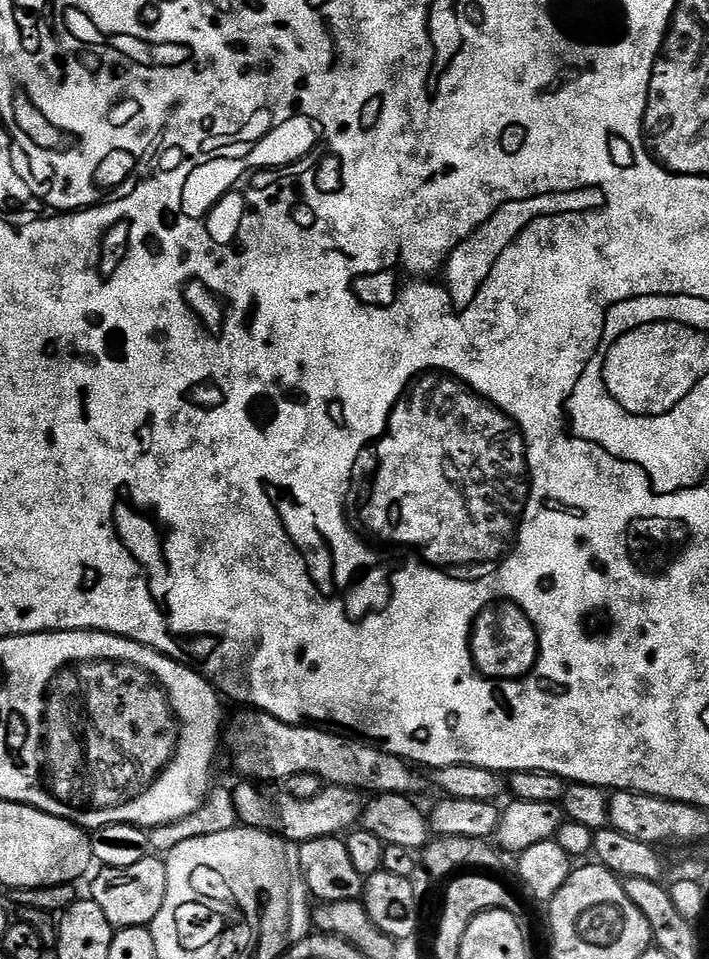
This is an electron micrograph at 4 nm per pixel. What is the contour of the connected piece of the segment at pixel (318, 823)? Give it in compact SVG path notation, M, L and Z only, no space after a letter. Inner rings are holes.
M256 782L240 783L244 784L231 789L234 810L237 812L239 823L245 828L257 828L260 832L270 832L288 842L340 836L347 833L362 816L361 793L350 788L328 786L314 798L299 800L283 790L267 792L264 789L267 787Z

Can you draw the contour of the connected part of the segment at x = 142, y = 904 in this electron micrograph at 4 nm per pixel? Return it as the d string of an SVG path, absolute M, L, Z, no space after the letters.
M150 854L146 858L142 858L142 862L134 862L134 866L101 867L99 871L100 873L96 877L94 877L95 875L91 877L93 880L90 899L101 908L102 914L106 914L113 929L147 928L154 918L158 918L158 914L162 910L162 902L166 902L166 866L159 855Z

